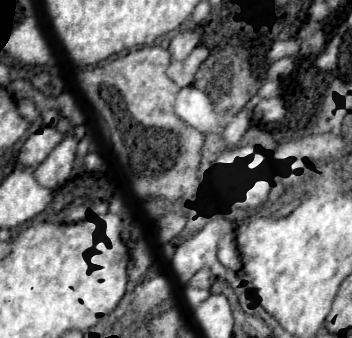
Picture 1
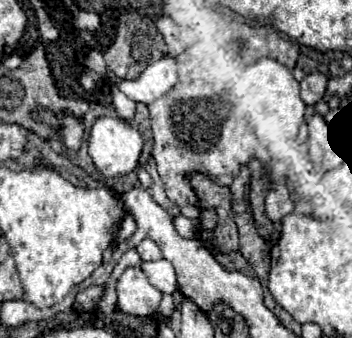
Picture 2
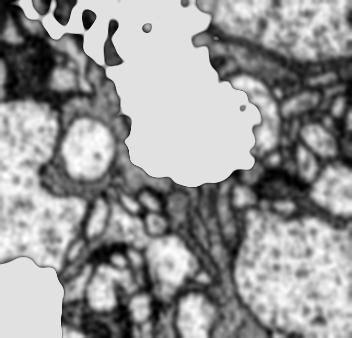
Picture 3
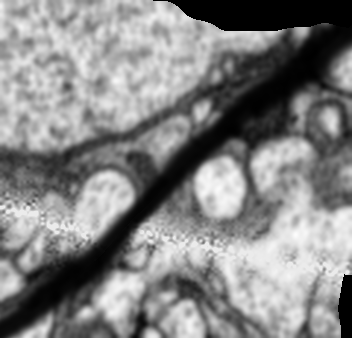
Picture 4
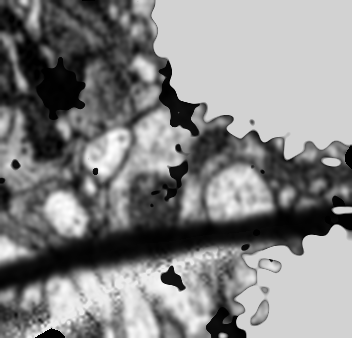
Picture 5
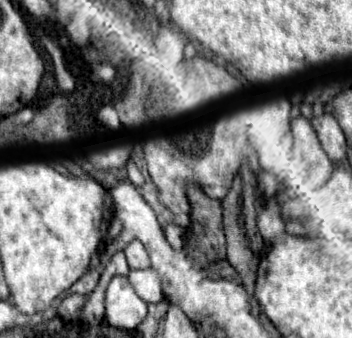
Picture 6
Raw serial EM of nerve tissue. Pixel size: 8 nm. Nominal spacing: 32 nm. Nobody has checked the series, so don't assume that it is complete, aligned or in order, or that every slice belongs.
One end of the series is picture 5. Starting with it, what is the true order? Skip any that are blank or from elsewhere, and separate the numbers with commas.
5, 6, 2, 1, 4, 3

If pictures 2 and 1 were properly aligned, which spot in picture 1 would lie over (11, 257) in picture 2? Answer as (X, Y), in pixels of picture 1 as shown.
(343, 290)

